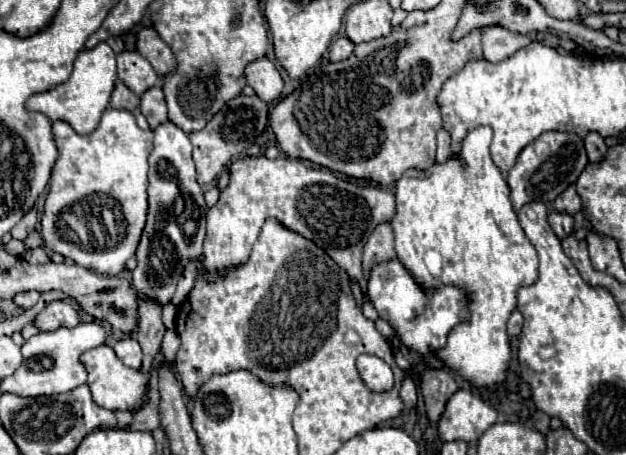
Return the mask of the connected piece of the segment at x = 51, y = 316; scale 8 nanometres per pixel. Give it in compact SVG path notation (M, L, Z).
M53 301L35 317L33 323L41 331L57 331L61 327L75 327L79 323L79 315L67 301Z

